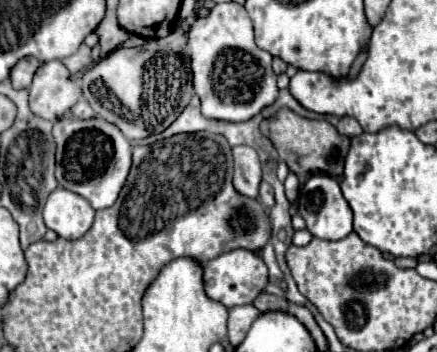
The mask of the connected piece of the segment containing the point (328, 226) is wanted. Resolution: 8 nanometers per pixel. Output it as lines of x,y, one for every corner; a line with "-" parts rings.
311,175
307,179
307,183
303,185
303,189
299,191
297,207
299,207
299,215
307,223
307,231
313,237
319,237
325,241
339,241
353,231
351,207
347,205
347,201
339,189
339,183
335,179
331,179
329,175

